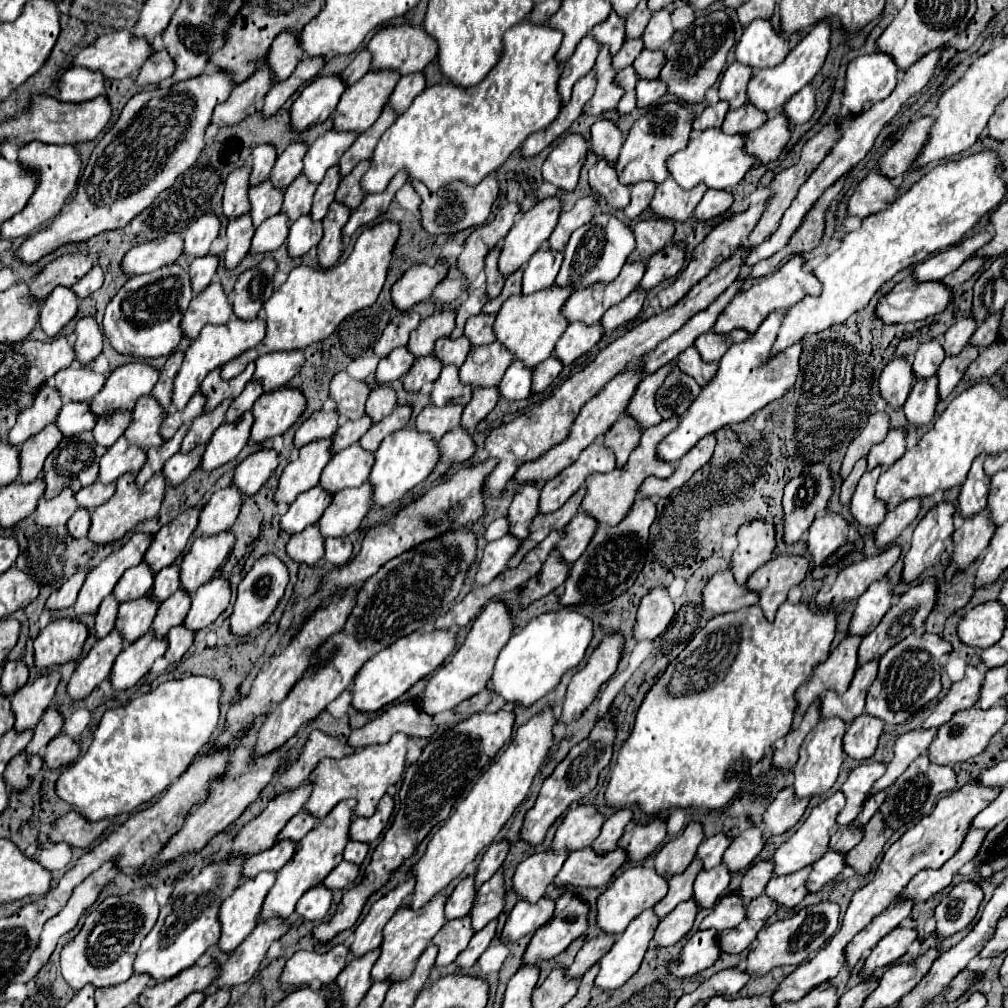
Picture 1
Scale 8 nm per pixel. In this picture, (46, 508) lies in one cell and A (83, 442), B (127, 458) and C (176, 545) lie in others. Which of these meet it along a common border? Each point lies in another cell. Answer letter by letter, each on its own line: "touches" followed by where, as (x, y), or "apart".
A: touches (58, 494)
B: apart
C: apart

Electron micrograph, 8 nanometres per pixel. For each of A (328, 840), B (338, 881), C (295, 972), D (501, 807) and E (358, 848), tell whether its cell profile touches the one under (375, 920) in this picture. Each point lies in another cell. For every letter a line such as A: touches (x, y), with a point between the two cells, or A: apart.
A: apart
B: apart
C: touches (348, 950)
D: touches (412, 890)
E: apart

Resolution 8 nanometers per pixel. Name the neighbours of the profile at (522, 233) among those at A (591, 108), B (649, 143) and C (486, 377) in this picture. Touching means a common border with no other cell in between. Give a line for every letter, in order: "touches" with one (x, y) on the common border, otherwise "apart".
A: apart
B: apart
C: apart

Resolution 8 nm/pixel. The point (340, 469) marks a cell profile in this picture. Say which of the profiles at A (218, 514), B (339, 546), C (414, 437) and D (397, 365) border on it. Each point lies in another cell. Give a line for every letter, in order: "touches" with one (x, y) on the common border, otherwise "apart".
A: apart
B: apart
C: touches (371, 467)
D: apart

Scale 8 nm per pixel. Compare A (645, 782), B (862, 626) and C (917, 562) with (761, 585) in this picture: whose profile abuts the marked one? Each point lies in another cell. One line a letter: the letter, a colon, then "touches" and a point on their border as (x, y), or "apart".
A: touches (775, 613)
B: apart
C: apart

